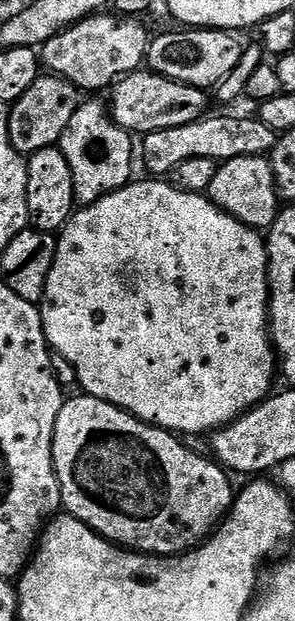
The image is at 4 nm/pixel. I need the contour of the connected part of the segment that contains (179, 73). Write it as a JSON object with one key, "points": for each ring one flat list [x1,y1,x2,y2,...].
{"points":[[193,28,191,30,176,30,168,32,151,41,148,45,147,67,159,76,189,84,205,90,215,89,238,65,245,49,240,44,239,35,228,30,215,28]]}

